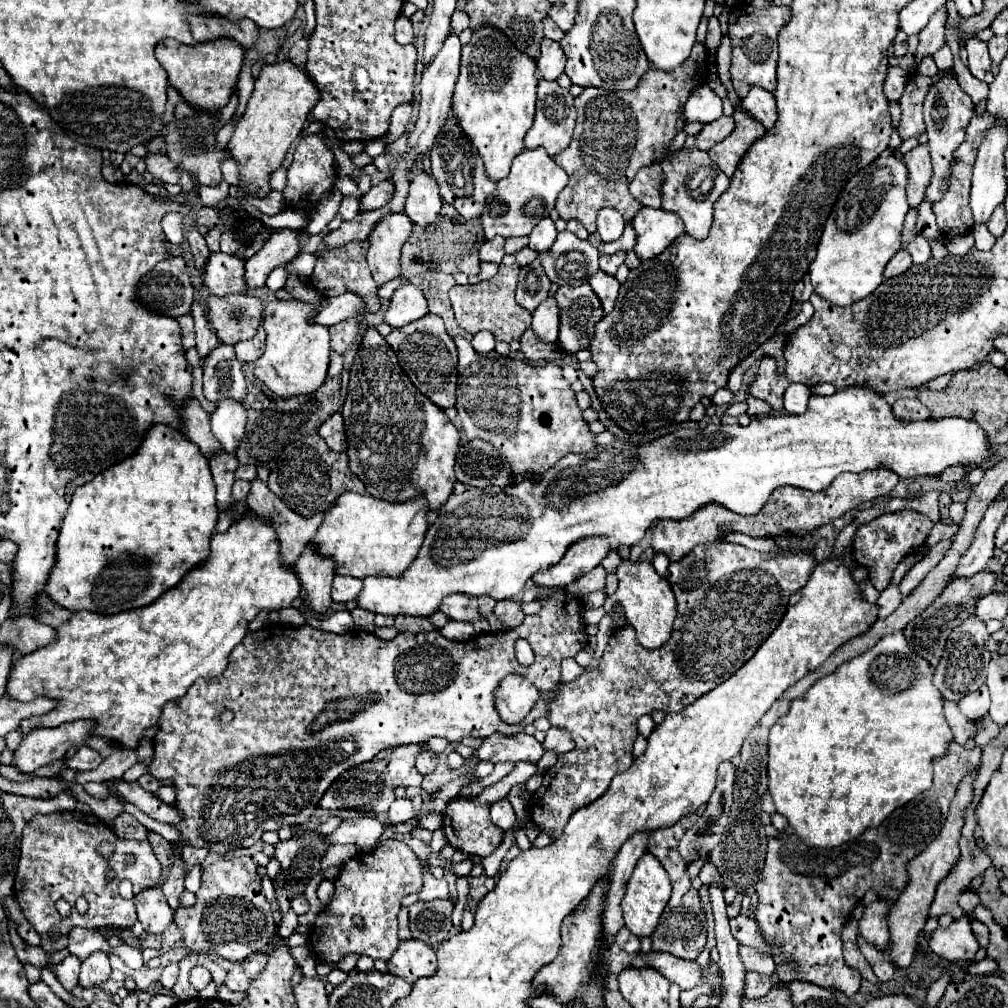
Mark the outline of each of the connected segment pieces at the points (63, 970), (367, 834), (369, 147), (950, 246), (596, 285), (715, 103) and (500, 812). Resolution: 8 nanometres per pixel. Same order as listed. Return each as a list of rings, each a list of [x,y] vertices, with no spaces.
[[[72,954],[64,962],[54,966],[54,976],[68,992],[72,992],[74,986],[78,984],[78,972],[80,972],[80,960]]]
[[[356,818],[344,820],[334,834],[328,836],[330,844],[354,844],[358,850],[370,850],[378,844],[384,832],[384,824],[376,818]]]
[[[374,139],[366,142],[365,152],[372,158],[375,158],[384,153],[385,148],[386,143],[383,139]]]
[[[964,234],[964,236],[956,236],[954,240],[946,240],[944,242],[946,250],[954,256],[964,256],[972,246],[974,246],[974,238],[972,234]]]
[[[598,272],[596,276],[592,276],[592,280],[588,280],[588,284],[592,286],[592,290],[596,292],[596,296],[600,298],[602,302],[602,310],[604,314],[610,314],[612,308],[614,308],[614,302],[616,302],[616,296],[618,296],[618,280],[606,272]]]
[[[708,84],[694,88],[692,96],[684,106],[684,114],[688,122],[712,122],[722,116],[722,98],[718,98]]]
[[[502,798],[502,800],[498,800],[498,802],[494,802],[490,806],[490,818],[502,830],[508,830],[514,824],[514,820],[516,820],[514,810],[512,810],[512,804],[506,798]]]

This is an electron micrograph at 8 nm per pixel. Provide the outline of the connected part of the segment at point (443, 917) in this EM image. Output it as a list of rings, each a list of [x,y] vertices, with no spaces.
[[[430,900],[430,902],[416,902],[408,908],[410,918],[410,930],[412,938],[426,942],[428,946],[438,946],[452,934],[452,910],[454,900]]]

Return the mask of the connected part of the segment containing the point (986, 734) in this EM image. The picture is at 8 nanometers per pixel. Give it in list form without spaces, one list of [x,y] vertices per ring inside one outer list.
[[[989,715],[983,718],[984,719],[981,719],[979,723],[977,723],[978,727],[975,736],[976,746],[981,750],[1000,732],[999,726],[991,720]]]

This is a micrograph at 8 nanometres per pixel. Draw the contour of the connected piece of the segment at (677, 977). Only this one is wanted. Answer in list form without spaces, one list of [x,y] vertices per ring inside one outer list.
[[[650,952],[650,954],[638,954],[630,966],[632,968],[642,968],[648,966],[660,970],[670,982],[678,984],[682,990],[690,990],[698,984],[702,984],[702,972],[696,966],[696,962],[680,960],[678,956],[672,956],[668,952]]]

